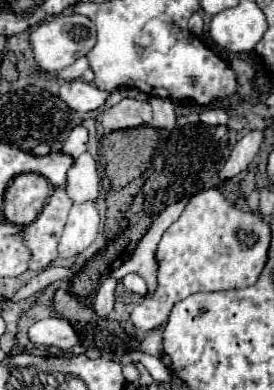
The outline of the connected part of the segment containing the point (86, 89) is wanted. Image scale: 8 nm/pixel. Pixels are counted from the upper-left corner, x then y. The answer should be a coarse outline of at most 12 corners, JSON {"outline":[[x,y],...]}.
{"outline":[[64,81],[60,97],[74,111],[100,109],[110,91]]}

